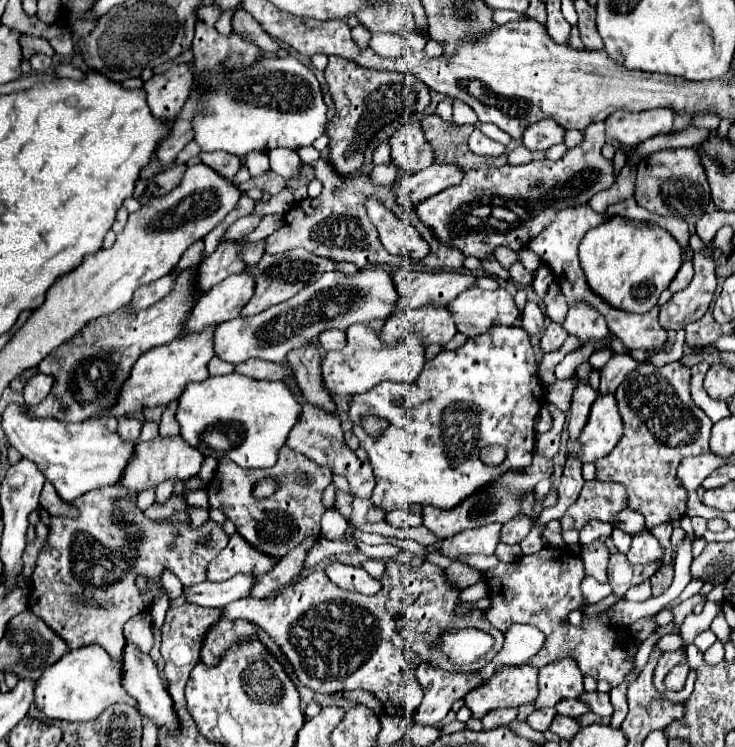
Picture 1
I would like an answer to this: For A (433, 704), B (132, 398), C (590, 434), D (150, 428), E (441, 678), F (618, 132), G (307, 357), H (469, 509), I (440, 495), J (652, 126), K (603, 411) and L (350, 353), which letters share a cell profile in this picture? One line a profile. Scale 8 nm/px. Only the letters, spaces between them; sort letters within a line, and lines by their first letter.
A E
B
C K
D
F J
G
H
I
L

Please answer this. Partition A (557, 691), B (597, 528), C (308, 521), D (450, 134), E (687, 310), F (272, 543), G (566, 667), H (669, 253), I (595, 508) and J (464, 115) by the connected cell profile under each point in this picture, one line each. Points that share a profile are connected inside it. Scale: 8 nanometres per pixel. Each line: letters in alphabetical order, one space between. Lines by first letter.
A G
B
C F
D
E
H
I
J

